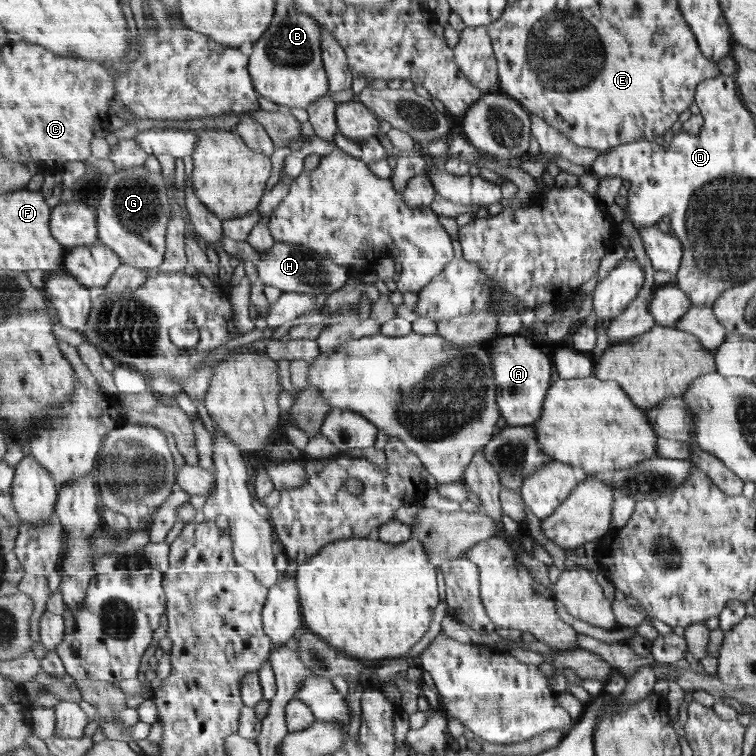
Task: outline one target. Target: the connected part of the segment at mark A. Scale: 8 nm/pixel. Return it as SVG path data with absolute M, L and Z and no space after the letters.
M525 332L493 338L489 351L497 383L497 403L506 424L511 426L535 424L543 414L547 392L555 376L554 361L542 352Z

